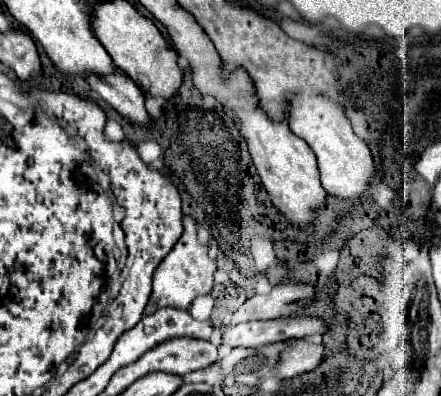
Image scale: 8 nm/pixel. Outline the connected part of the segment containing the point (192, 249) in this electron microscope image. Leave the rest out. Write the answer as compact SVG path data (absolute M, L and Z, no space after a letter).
M184 216L184 234L174 244L170 254L160 262L154 272L154 290L144 308L144 316L154 314L160 308L180 308L186 310L198 296L204 296L212 290L212 274L216 270L216 262L208 256L208 246L202 246L196 240L196 222L190 216Z

